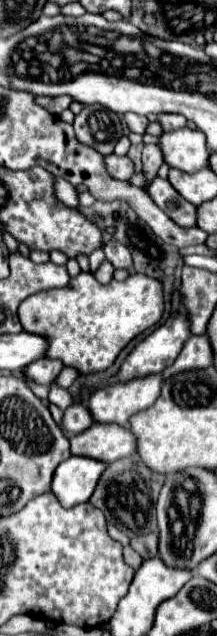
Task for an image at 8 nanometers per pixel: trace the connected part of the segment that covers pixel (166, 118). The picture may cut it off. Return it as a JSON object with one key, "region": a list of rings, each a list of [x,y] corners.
{"region":[[[164,113],[164,115],[148,115],[148,119],[150,121],[160,121],[164,131],[168,131],[168,133],[176,131],[180,127],[186,127],[186,123],[188,123],[184,117],[180,117],[180,115],[168,115],[168,113]]]}

